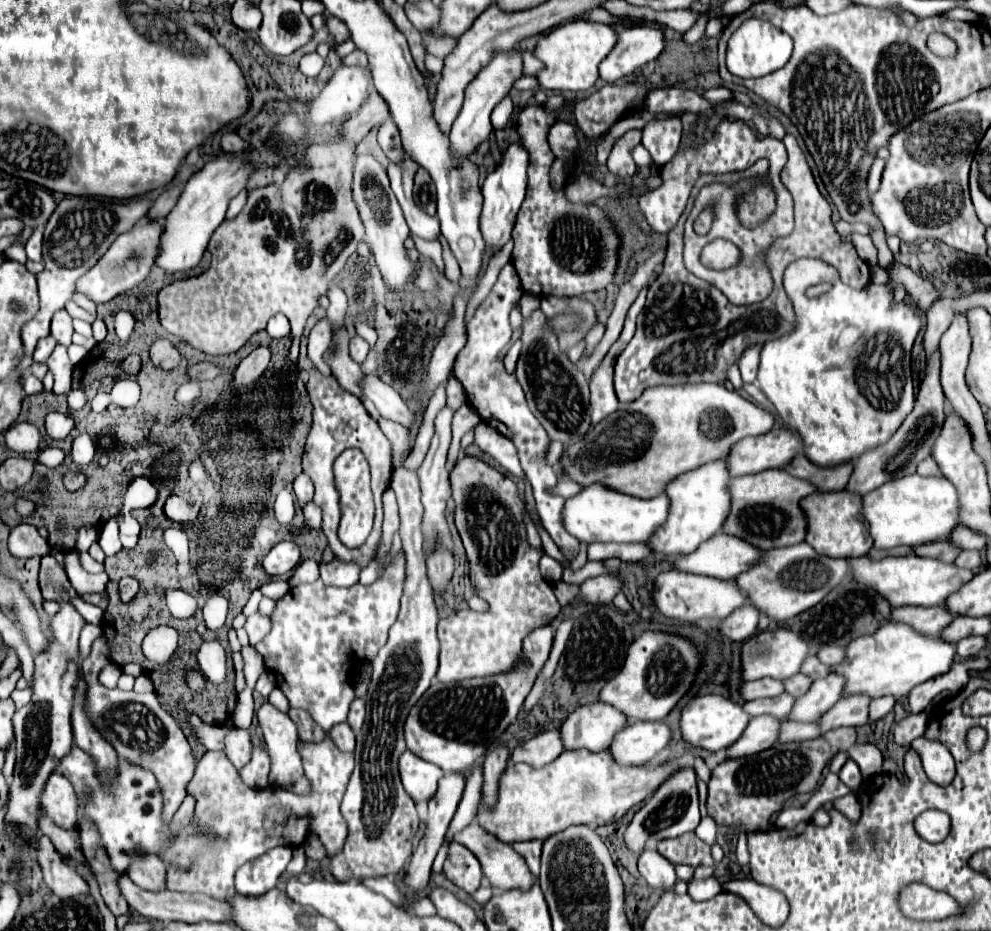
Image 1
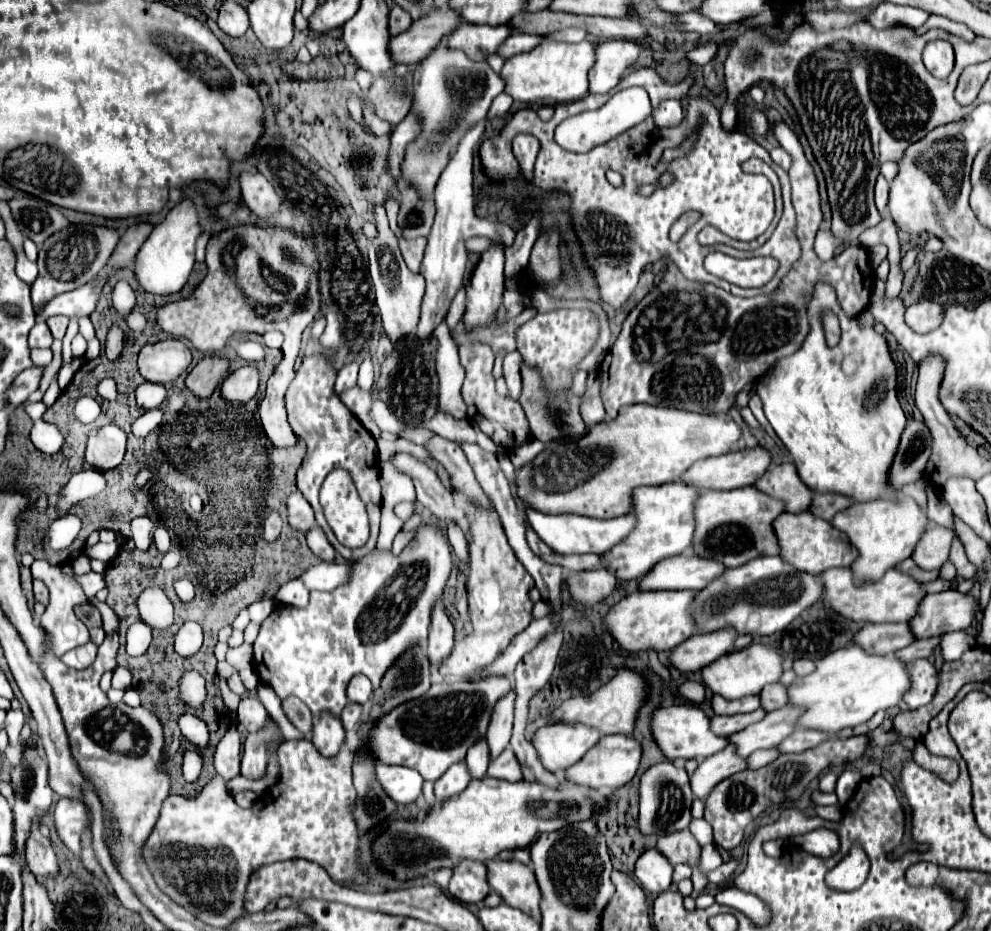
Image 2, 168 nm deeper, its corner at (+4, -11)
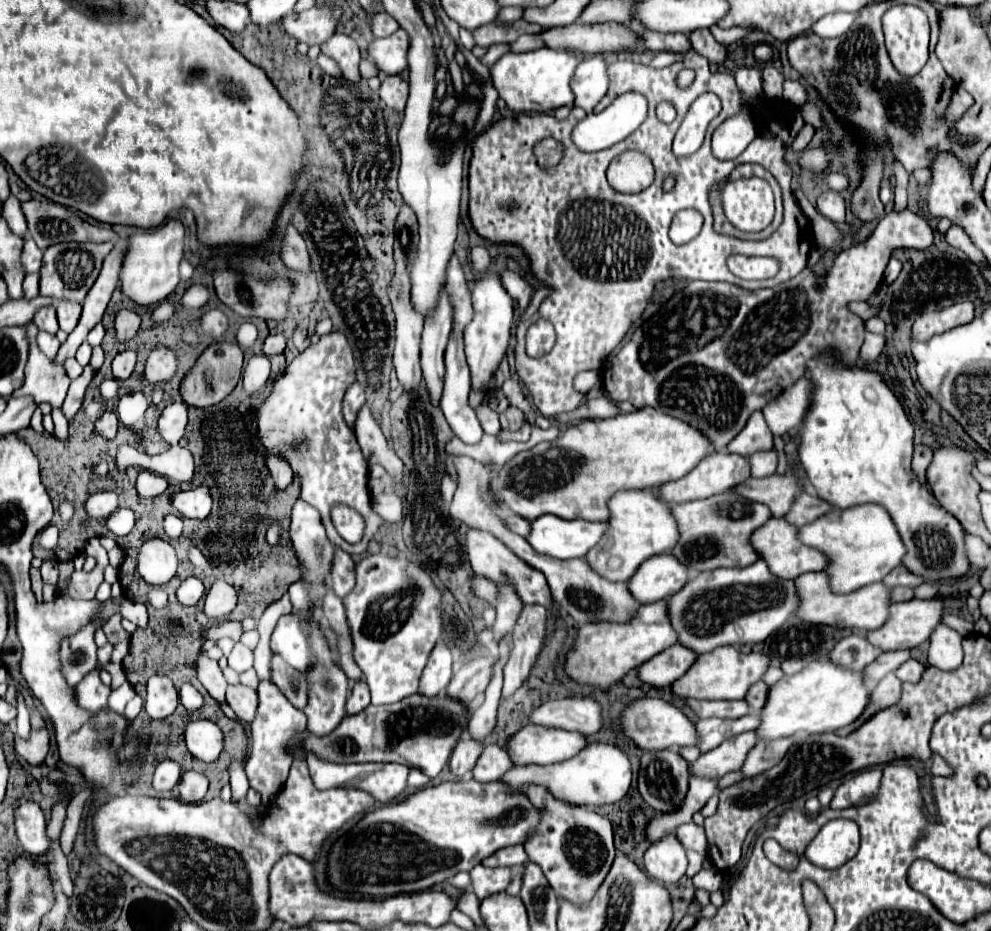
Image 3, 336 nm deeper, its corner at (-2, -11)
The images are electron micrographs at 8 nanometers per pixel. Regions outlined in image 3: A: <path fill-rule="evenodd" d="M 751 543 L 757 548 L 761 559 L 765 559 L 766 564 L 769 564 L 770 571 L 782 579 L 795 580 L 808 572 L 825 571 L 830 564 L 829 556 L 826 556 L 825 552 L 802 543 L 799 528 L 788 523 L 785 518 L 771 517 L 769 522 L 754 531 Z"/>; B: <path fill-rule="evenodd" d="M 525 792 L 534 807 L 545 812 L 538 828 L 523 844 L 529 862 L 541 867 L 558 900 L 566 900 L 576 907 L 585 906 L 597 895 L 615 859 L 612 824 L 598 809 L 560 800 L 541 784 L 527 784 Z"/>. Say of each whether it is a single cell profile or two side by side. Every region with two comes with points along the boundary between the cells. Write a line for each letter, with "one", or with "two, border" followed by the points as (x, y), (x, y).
A: one
B: one

